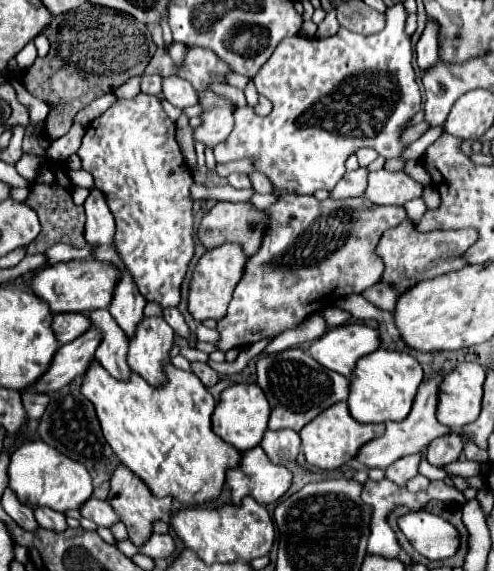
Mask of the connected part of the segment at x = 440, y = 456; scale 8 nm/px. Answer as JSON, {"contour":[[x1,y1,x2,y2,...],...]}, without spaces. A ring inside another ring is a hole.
{"contour":[[449,433,449,435,433,441,433,445,429,445,429,449,425,451,425,457,433,467,445,467,445,465,457,461,461,451,463,451,461,435]]}

